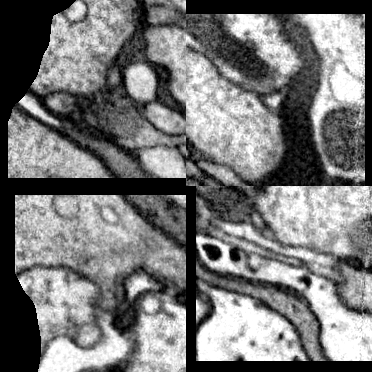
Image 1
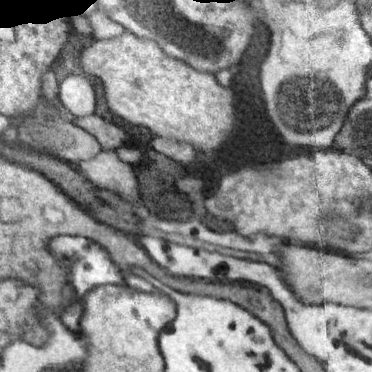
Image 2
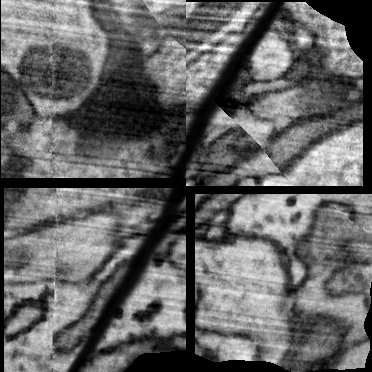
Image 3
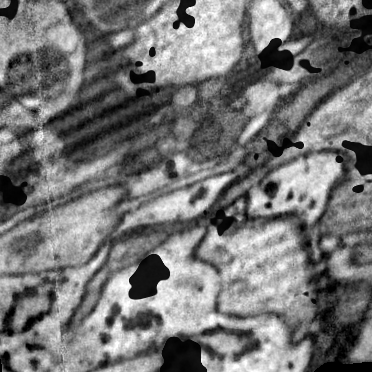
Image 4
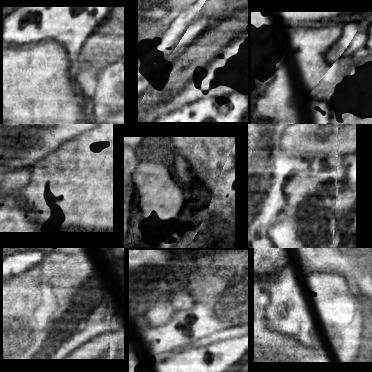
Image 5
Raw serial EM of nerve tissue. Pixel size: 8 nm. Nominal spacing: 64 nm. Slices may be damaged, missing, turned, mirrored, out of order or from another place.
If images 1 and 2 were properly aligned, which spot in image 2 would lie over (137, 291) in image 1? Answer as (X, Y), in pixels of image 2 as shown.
(90, 286)

